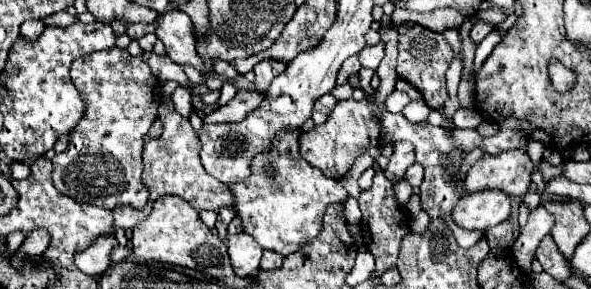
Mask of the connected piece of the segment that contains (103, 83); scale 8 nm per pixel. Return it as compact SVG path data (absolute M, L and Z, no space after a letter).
M118 47L76 59L70 75L86 101L86 113L70 133L68 149L52 159L54 187L78 203L104 209L130 205L142 211L150 197L142 183L142 137L158 117L158 77L152 75L148 63Z

